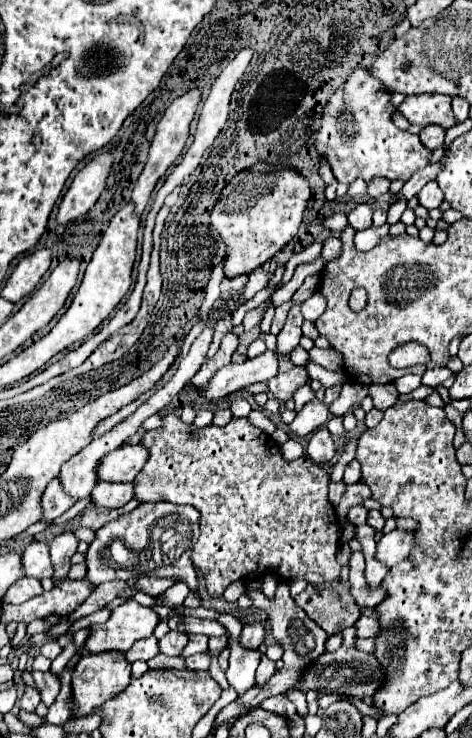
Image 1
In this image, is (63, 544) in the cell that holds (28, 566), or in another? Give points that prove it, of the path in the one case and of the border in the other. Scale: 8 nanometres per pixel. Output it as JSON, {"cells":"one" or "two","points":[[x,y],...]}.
{"cells":"two","points":[[49,544],[50,557],[54,566],[54,577]]}

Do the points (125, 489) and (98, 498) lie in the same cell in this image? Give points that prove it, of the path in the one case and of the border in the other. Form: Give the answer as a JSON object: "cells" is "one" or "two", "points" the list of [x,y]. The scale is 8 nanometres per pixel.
{"cells":"one","points":[[111,489]]}

